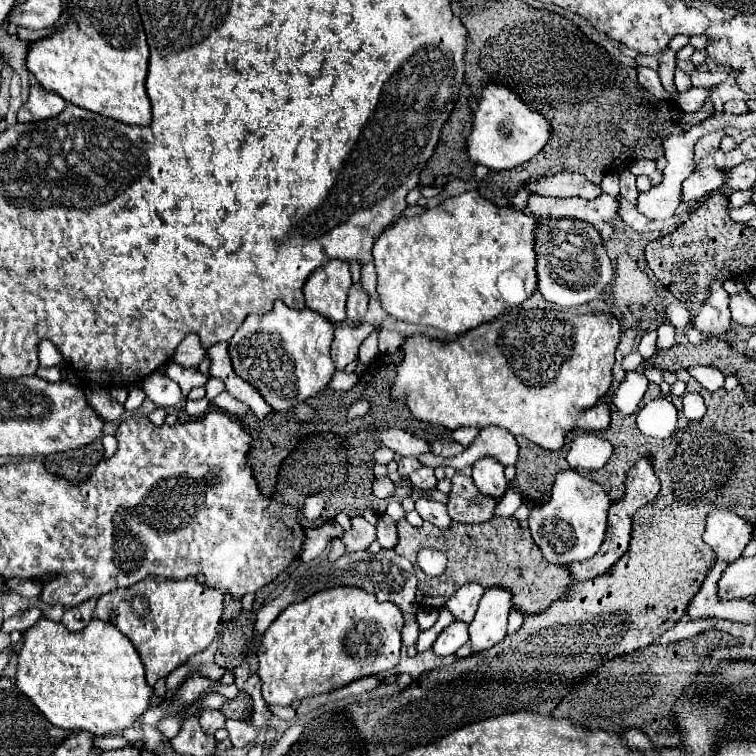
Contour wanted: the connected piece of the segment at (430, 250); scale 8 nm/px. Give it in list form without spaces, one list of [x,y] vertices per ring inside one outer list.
[[[477,191],[445,199],[437,209],[419,217],[401,217],[373,245],[377,269],[377,293],[383,309],[401,321],[435,327],[447,337],[459,337],[501,315],[505,309],[525,301],[535,291],[535,217],[513,207],[497,207]]]

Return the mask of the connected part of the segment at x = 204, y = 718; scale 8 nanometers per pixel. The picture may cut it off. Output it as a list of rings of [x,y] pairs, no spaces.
[[[203,711],[201,713],[201,727],[203,727],[203,731],[207,731],[209,735],[213,735],[217,729],[221,729],[223,725],[225,725],[225,717],[223,717],[223,713],[221,711]]]

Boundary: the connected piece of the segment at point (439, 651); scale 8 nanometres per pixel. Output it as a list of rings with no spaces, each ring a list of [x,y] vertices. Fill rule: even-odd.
[[[453,621],[447,629],[441,631],[431,649],[435,655],[453,655],[467,641],[469,641],[469,625],[463,621]]]

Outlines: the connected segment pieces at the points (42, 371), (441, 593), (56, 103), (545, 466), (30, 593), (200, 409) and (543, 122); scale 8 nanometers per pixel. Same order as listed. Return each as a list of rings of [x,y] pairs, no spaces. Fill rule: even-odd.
[[[39,367],[36,375],[40,377],[41,379],[44,379],[48,382],[57,382],[57,381],[62,381],[62,367],[51,367],[51,368],[41,368]],[[59,370],[60,370],[60,375],[59,375]]]
[[[493,517],[491,521],[479,525],[463,525],[453,521],[449,529],[439,529],[427,521],[421,527],[413,527],[407,519],[403,519],[395,551],[409,561],[415,561],[417,553],[425,547],[441,549],[447,555],[447,569],[439,577],[429,577],[421,567],[415,565],[415,603],[419,607],[439,609],[447,603],[449,597],[457,593],[461,585],[477,581],[483,587],[507,587],[515,595],[517,609],[521,609],[523,613],[539,613],[547,609],[555,599],[561,599],[571,585],[567,569],[563,565],[549,563],[533,543],[531,533],[527,529],[521,529],[517,519],[513,517]]]
[[[31,79],[31,89],[29,89],[29,101],[19,109],[17,121],[19,123],[31,123],[31,121],[41,121],[55,117],[63,111],[65,101],[55,93],[43,89],[35,79]]]
[[[517,437],[517,441],[521,447],[517,475],[507,483],[507,489],[517,489],[523,499],[543,505],[549,499],[555,475],[565,469],[565,447],[549,451],[523,437]]]
[[[9,579],[7,585],[9,585],[11,591],[15,591],[15,593],[27,597],[27,599],[39,597],[41,591],[43,591],[43,583],[39,583],[39,581],[29,581],[29,579]]]
[[[187,399],[185,409],[187,409],[187,413],[191,413],[191,415],[195,415],[195,417],[201,417],[201,415],[205,415],[205,411],[207,411],[207,399],[197,399],[197,401],[189,401],[189,399]]]
[[[489,81],[481,87],[481,99],[475,111],[473,131],[467,137],[469,157],[473,163],[487,165],[489,169],[501,171],[517,167],[531,157],[535,157],[551,139],[551,123],[543,117],[541,111],[531,109],[523,99],[515,93],[511,85],[501,81]]]

